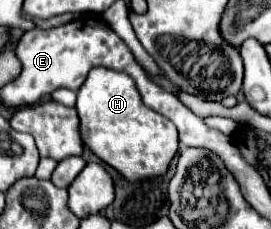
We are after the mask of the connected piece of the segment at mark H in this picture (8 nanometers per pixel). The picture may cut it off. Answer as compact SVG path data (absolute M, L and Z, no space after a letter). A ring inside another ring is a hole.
M94 68L78 90L76 110L80 118L82 142L108 166L118 170L128 182L142 182L166 174L178 150L178 132L174 124L148 108L132 78L124 72Z

